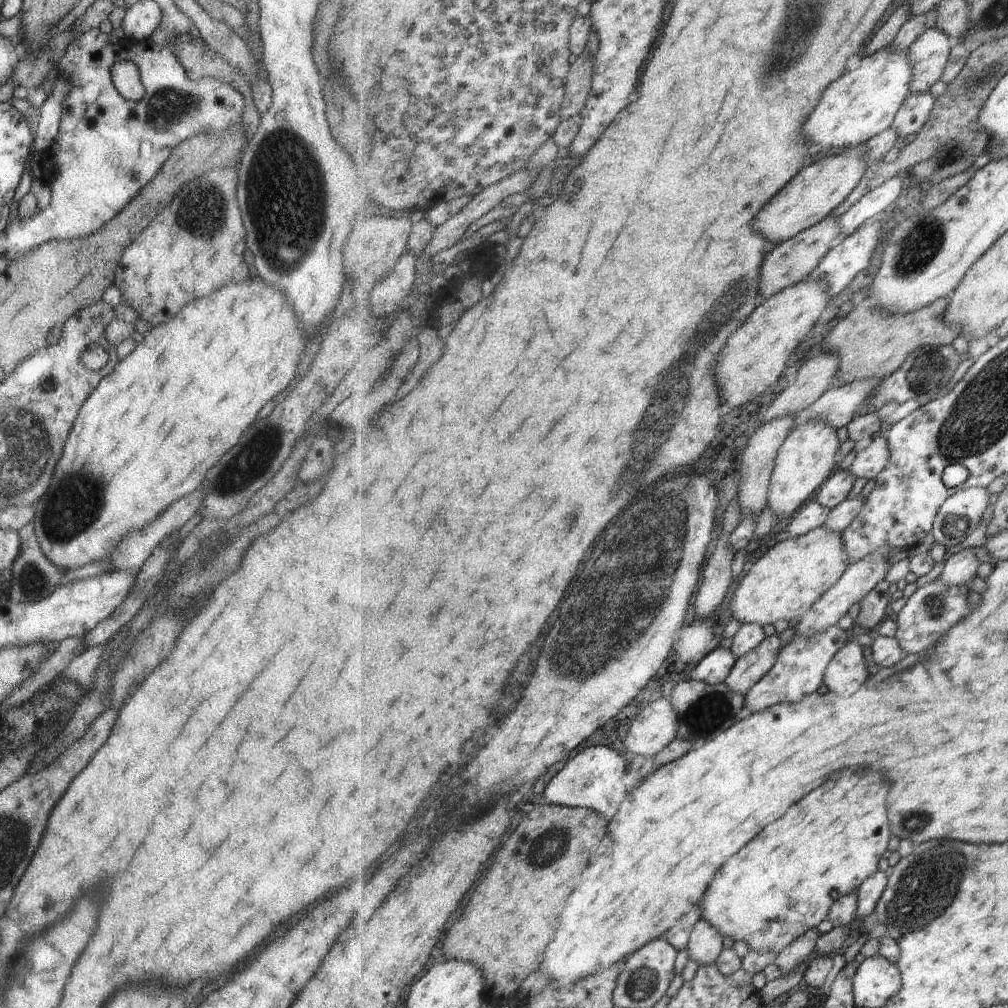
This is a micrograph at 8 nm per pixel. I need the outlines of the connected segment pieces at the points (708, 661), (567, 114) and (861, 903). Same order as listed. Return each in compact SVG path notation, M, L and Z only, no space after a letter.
M719 646L695 666L690 678L705 681L712 685L725 683L737 662L738 659L731 649Z
M579 56L570 66L570 76L566 82L566 93L561 102L561 121L581 115L592 89L594 56Z
M879 871L865 880L858 888L858 909L850 930L850 937L846 938L843 946L836 954L845 954L847 946L851 945L861 935L860 931L864 920L876 914L878 902L888 886L888 880L887 874L884 871Z

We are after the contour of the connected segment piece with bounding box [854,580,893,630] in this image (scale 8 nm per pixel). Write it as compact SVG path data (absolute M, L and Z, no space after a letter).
M889 580L881 581L861 602L859 617L854 624L860 624L868 630L879 626L886 619L887 604L890 604L892 595Z

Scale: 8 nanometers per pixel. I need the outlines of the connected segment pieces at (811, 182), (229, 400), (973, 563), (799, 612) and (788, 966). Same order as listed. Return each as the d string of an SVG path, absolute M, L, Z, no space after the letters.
M864 146L852 147L807 164L787 186L771 198L771 204L767 204L763 212L755 216L753 230L757 234L763 234L768 244L773 242L776 246L824 221L861 184L865 169L869 166Z
M259 278L222 286L221 290L216 290L211 296L199 297L199 300L185 304L167 322L152 327L133 349L133 352L121 359L114 369L99 381L93 392L79 407L62 448L61 456L51 473L49 486L32 504L34 507L32 518L34 533L41 552L56 567L61 566L64 570L82 567L94 560L102 560L112 552L122 536L145 528L171 503L201 486L207 470L217 462L223 452L237 444L241 432L254 421L255 414L263 408L263 404L267 400L272 400L293 380L297 374L296 367L299 356L302 356L301 350L309 338L311 336L303 333L298 327L295 312L291 310L287 301L283 300L283 296L279 296L279 290L263 284L263 280L259 280Z
M966 548L951 555L944 564L941 578L951 586L967 585L975 578L982 561L977 559L978 550Z
M819 527L800 537L784 539L773 545L761 556L753 565L750 571L738 582L733 598L731 600L731 614L733 618L745 623L775 624L777 620L800 620L811 607L842 579L846 570L852 563L846 542L843 540L842 533L829 527Z
M816 929L811 930L777 954L774 964L781 970L781 977L795 972L802 962L809 960L815 954L816 942L820 936Z

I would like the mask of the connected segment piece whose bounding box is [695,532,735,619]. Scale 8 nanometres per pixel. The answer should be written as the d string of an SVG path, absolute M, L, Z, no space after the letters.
M722 532L709 558L707 568L703 569L703 580L695 601L696 614L702 619L707 619L707 616L713 616L717 612L735 580L731 570L735 551L729 544L729 537L730 535Z

